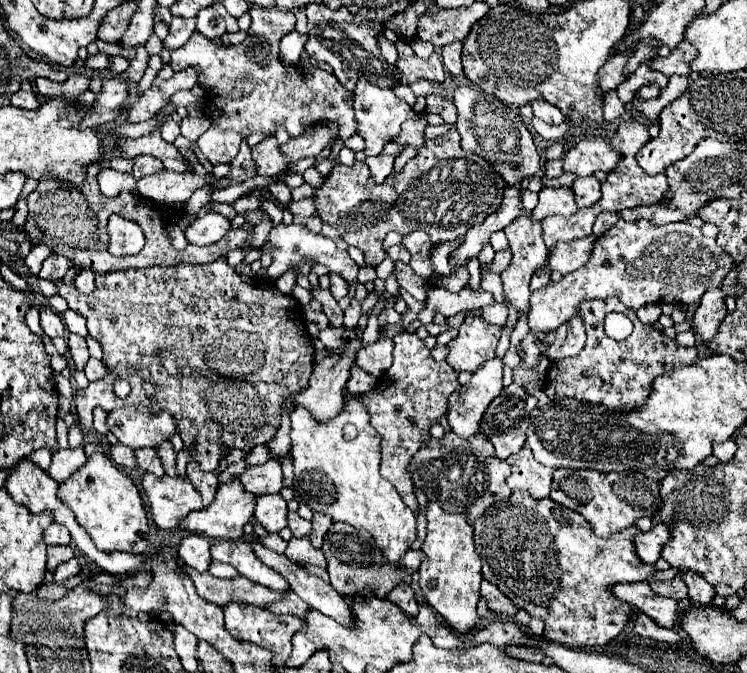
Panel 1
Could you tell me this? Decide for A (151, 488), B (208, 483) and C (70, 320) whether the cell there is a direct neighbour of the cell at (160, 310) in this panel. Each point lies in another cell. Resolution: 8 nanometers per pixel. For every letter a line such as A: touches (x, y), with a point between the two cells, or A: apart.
A: apart
B: touches (202, 469)
C: touches (82, 317)

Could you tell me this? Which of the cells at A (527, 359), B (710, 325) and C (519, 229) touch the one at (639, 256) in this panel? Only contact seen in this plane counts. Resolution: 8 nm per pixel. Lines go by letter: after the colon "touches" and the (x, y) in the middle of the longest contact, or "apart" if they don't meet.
A: touches (539, 330)
B: touches (708, 289)
C: touches (529, 302)

